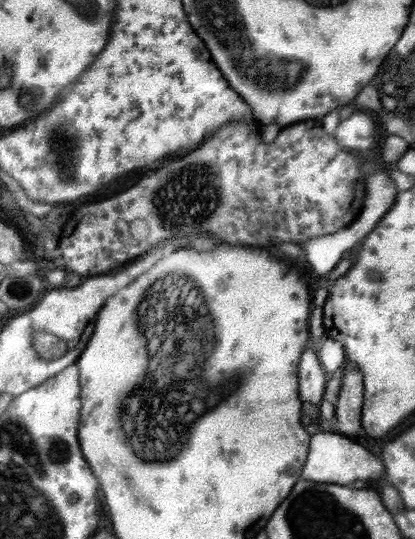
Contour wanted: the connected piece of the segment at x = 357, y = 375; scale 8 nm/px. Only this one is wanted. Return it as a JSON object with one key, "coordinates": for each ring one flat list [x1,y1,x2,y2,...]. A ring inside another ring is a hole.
{"coordinates":[[347,360,342,368,340,397,335,403,337,432,344,434,344,436,360,436,362,434,360,424,363,405,362,372,357,364,351,360]]}

